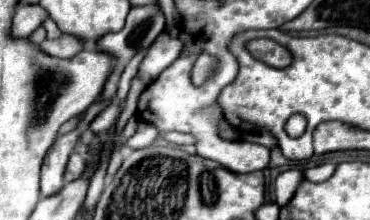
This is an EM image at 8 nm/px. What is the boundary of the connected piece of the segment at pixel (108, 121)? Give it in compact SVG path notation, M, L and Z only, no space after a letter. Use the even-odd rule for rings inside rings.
M111 103L107 109L103 109L103 111L99 113L99 117L97 117L97 119L93 119L93 123L89 125L89 129L91 129L91 131L95 131L97 135L107 133L107 131L117 123L117 119L119 119L121 111L123 111L123 107L121 107L121 105Z

